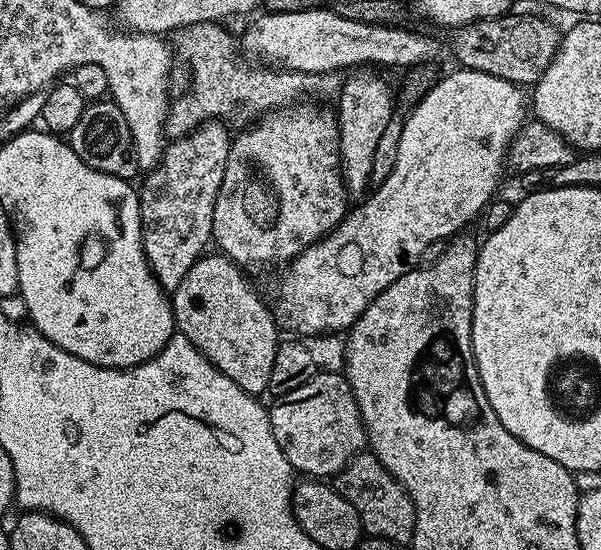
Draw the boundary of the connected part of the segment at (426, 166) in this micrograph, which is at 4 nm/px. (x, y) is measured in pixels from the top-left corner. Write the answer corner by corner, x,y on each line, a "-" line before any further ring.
458,67
457,72
453,72
450,76
445,76
441,81
438,79
436,83
430,87
429,91
408,109
409,117
404,117
401,125
401,131
396,137
397,140
397,157
393,160
393,169
385,176
385,181
377,188
377,193
370,200
362,199
357,209
350,211
345,219
333,229
329,235
324,236
319,242
315,242
307,250
303,250
291,261
291,266
284,269
285,277
281,280
281,297
277,300
277,308
275,304
275,312
278,317
290,328
290,333
296,334
301,338
310,338
319,336
322,333
344,333
353,327
354,322
363,314
363,310
367,310
367,306
371,306
371,302
383,290
387,290
387,286
391,286
391,282
395,282
399,278
403,278
403,274
407,274
412,268
418,267
422,263
421,255
428,250
432,244
440,245
442,242
448,241
450,238
458,235
473,219
480,217
485,211
485,207
498,195
497,183
501,180
501,171
506,171
507,157
509,155
509,144
517,137
517,132
522,124
527,120
527,96
525,96
518,85
507,82
503,78
499,78
495,74
483,74
479,70
471,70
470,68

